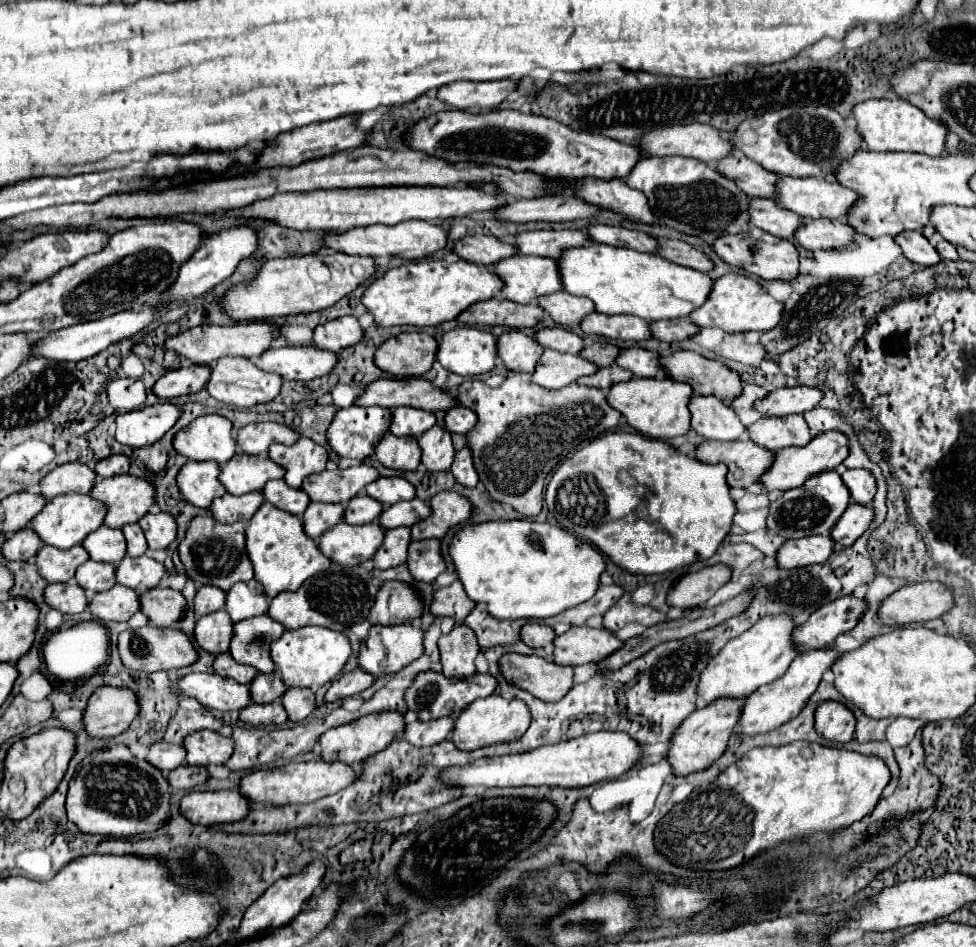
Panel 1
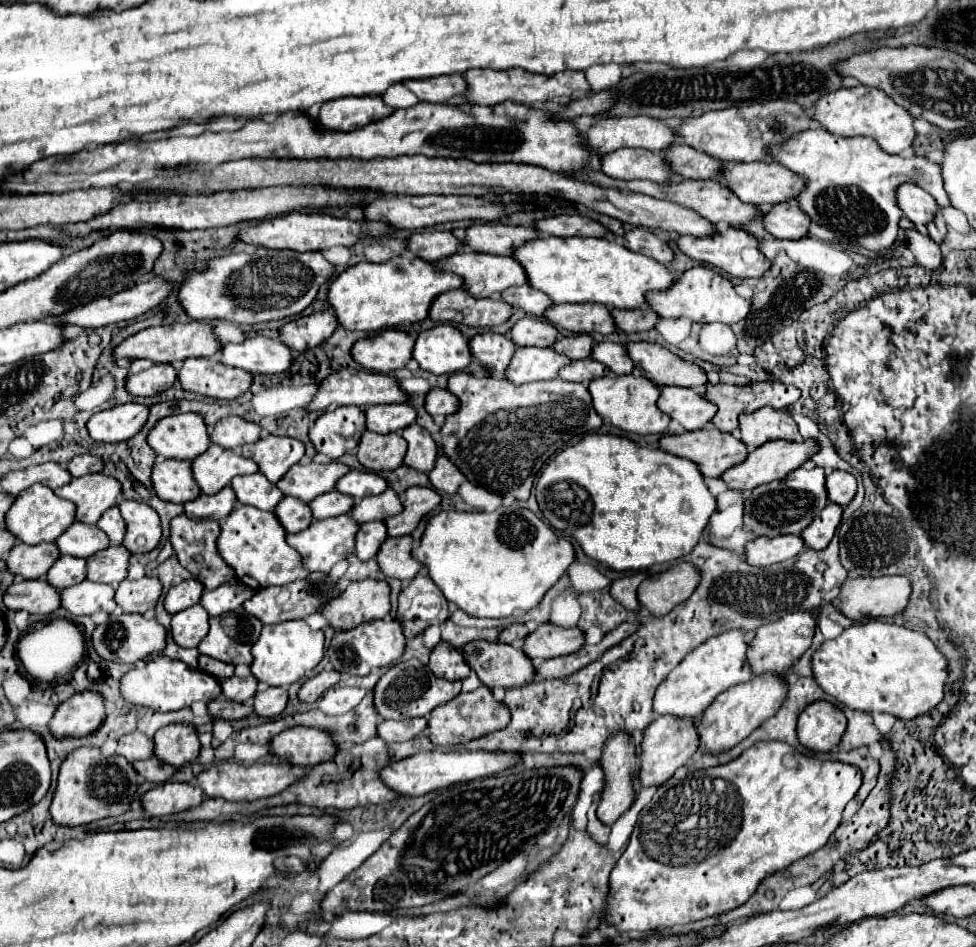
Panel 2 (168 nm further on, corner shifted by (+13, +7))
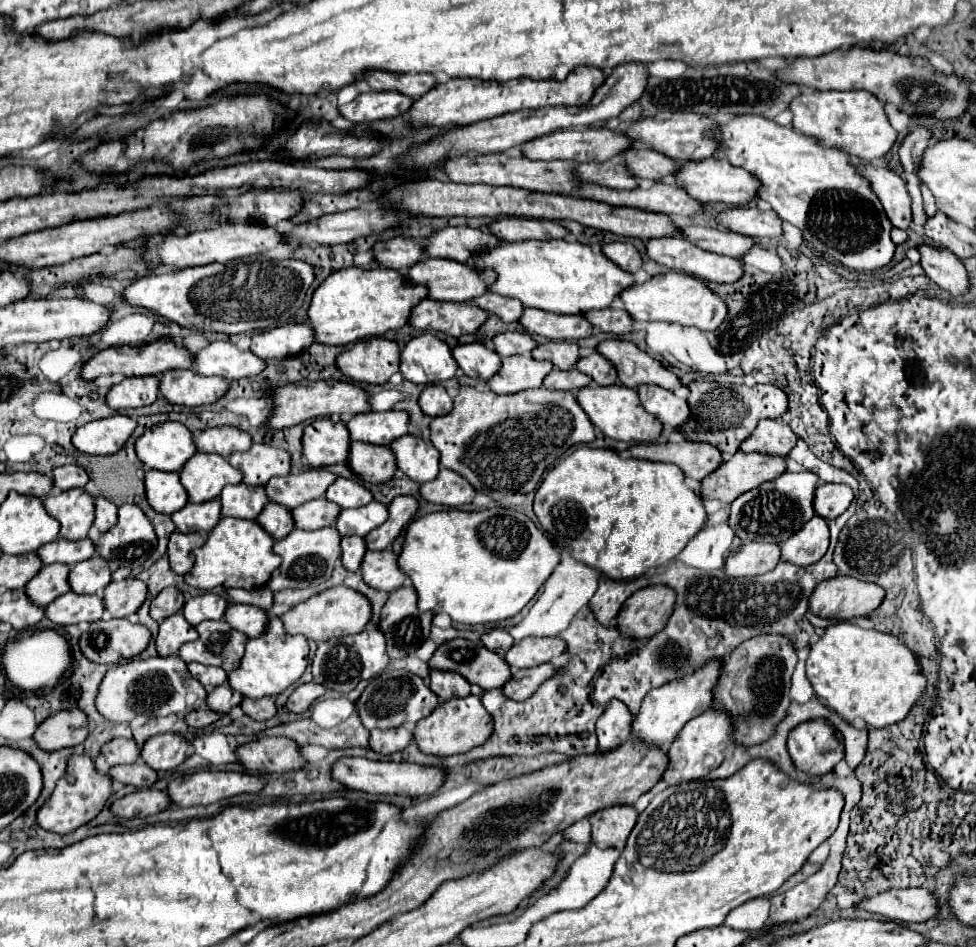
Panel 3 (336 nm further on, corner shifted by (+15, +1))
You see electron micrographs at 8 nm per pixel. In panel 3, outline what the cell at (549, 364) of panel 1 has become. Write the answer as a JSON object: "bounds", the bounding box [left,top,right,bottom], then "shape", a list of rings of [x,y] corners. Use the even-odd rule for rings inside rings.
{"bounds":[489,356,553,394],"shape":[[[531,356],[503,358],[501,370],[489,380],[491,390],[497,394],[515,394],[529,388],[541,388],[543,378],[553,370],[547,360],[535,360]]]}

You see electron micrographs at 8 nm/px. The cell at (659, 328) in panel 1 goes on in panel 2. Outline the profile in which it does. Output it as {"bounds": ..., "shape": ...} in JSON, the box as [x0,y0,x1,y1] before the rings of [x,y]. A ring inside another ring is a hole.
{"bounds":[611,306,657,332],"shape":[[[645,306],[645,308],[635,308],[635,310],[611,310],[611,316],[615,320],[615,326],[621,328],[623,332],[643,332],[651,330],[657,322],[657,314]]]}

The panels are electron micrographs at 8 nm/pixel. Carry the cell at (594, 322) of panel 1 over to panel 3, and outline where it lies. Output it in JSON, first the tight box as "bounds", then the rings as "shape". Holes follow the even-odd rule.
{"bounds":[519,308,593,340],"shape":[[[525,308],[519,320],[531,334],[539,334],[551,340],[579,340],[593,334],[593,326],[585,316],[549,314],[545,310]]]}

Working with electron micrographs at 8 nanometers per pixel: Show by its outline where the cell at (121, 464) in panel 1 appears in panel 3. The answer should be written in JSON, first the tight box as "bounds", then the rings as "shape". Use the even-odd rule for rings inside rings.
{"bounds":[53,466,89,490],"shape":[[[59,466],[53,470],[53,484],[59,490],[83,488],[87,482],[89,482],[89,476],[81,466]]]}

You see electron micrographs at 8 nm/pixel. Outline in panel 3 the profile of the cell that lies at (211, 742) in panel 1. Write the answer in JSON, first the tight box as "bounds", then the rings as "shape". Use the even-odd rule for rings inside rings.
{"bounds":[141,734,191,772],"shape":[[[157,734],[143,744],[141,756],[153,770],[169,772],[181,766],[189,758],[191,750],[191,744],[179,734]]]}

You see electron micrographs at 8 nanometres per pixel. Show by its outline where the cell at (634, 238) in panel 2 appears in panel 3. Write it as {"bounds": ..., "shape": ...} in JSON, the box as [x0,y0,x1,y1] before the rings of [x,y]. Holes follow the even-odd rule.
{"bounds":[603,242,643,272],"shape":[[[613,242],[603,244],[603,252],[607,258],[611,258],[617,266],[621,266],[627,272],[637,272],[643,266],[643,254],[631,244],[631,242]]]}

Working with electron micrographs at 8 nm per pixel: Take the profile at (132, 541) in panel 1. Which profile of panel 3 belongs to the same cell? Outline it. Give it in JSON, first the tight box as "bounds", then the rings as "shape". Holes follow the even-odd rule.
{"bounds":[93,498,117,534],"shape":[[[95,498],[95,522],[93,526],[105,534],[117,524],[117,506],[105,498]]]}

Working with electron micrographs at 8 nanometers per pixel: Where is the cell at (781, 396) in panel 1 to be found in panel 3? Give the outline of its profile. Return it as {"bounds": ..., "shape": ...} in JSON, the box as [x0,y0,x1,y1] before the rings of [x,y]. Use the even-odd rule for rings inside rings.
{"bounds":[683,380,789,460],"shape":[[[699,380],[691,382],[689,390],[691,390],[689,396],[691,416],[689,422],[683,426],[687,438],[717,446],[723,452],[725,460],[737,452],[739,444],[755,430],[759,420],[781,418],[789,408],[787,394],[771,384],[755,384],[749,388],[745,384],[729,384],[729,382],[721,384],[711,380]]]}

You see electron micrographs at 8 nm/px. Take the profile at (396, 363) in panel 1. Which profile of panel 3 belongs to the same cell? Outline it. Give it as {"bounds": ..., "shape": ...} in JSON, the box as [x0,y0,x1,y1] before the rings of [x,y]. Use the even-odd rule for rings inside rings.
{"bounds":[337,338,401,384],"shape":[[[367,338],[337,356],[339,370],[355,382],[385,384],[399,372],[401,350],[387,338]]]}

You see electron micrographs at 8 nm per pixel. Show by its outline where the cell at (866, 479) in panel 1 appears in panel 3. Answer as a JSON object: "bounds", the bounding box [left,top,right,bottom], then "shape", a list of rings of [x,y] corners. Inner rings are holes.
{"bounds":[815,484,853,520],"shape":[[[821,484],[815,490],[815,512],[827,520],[833,520],[849,508],[853,498],[853,490],[847,484]]]}

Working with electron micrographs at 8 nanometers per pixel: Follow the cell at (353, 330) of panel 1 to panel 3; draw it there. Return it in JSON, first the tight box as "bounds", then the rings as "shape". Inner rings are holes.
{"bounds":[251,324,315,358],"shape":[[[287,324],[251,336],[251,350],[261,358],[289,358],[299,356],[315,340],[309,324]]]}

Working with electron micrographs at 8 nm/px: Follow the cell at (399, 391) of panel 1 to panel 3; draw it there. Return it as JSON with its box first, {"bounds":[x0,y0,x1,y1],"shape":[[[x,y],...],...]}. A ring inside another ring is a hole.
{"bounds":[267,380,369,428],"shape":[[[301,380],[293,382],[281,388],[273,390],[275,398],[275,410],[273,416],[267,420],[269,428],[289,428],[295,424],[301,424],[305,420],[313,420],[319,416],[331,416],[331,414],[361,414],[369,412],[369,394],[355,386],[353,382],[343,382],[343,380],[323,380],[323,382],[311,382],[311,380]]]}

